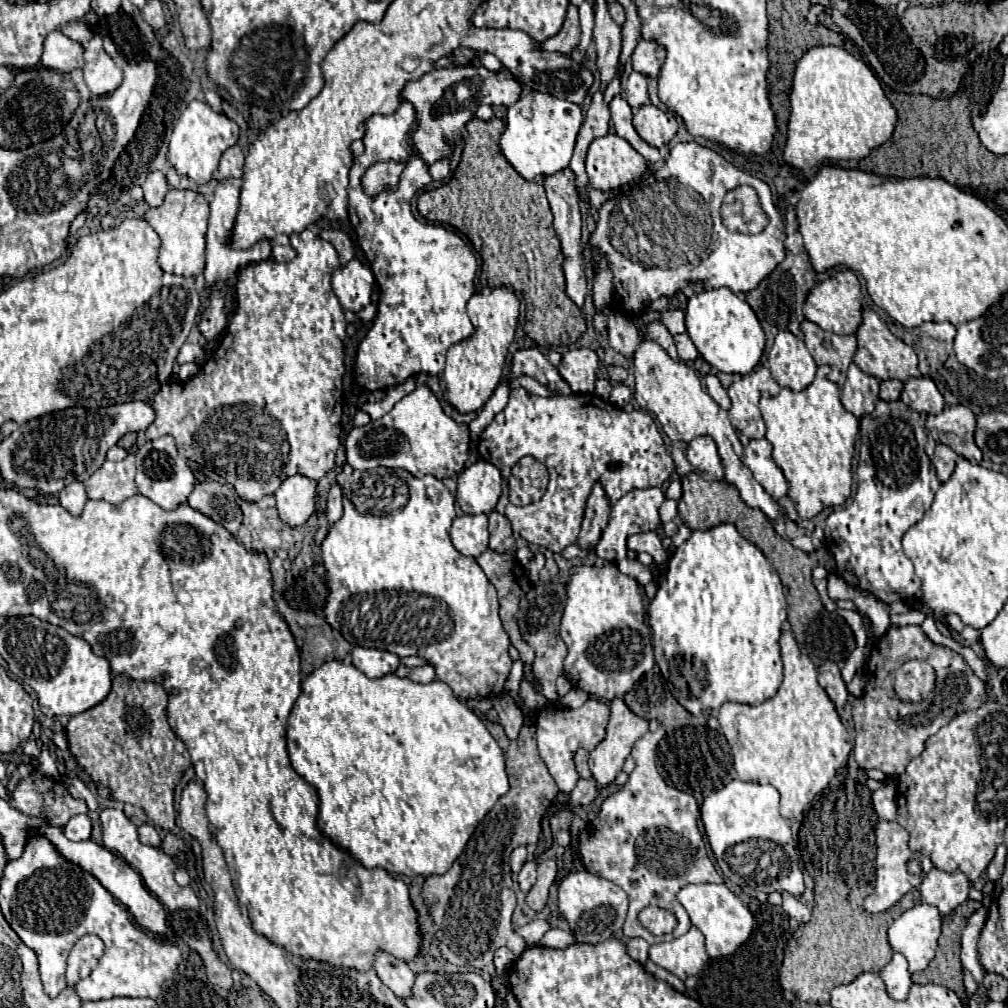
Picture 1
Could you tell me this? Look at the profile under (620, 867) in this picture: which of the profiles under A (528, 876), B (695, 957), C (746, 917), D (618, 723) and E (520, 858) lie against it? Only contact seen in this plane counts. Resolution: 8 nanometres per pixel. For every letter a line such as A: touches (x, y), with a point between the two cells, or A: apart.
A: apart
B: touches (681, 935)
C: touches (686, 885)
D: touches (636, 741)
E: apart

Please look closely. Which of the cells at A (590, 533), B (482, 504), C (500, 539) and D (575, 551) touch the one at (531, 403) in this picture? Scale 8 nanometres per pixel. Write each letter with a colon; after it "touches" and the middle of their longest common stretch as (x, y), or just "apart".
A: touches (586, 503)
B: touches (500, 475)
C: touches (507, 518)
D: touches (567, 546)

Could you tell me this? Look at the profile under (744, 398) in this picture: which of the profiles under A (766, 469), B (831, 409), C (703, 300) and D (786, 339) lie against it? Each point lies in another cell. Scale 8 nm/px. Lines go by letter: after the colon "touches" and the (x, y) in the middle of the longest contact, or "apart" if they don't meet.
A: touches (753, 438)
B: touches (760, 410)
C: touches (748, 372)
D: touches (773, 377)

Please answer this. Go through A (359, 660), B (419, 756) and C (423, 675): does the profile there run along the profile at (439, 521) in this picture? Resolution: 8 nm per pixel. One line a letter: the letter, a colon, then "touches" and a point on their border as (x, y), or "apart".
A: touches (378, 648)
B: touches (450, 689)
C: touches (434, 669)

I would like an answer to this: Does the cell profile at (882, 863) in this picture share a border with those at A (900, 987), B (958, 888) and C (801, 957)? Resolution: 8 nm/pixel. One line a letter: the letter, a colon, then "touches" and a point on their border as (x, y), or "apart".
A: apart
B: touches (924, 875)
C: touches (870, 912)

